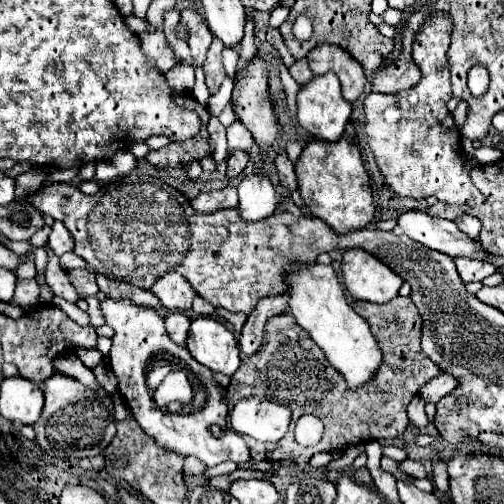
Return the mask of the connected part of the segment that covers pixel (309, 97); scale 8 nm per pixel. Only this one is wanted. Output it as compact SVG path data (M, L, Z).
M333 72L315 76L309 84L305 84L297 94L297 108L301 128L305 128L311 136L327 142L337 142L343 136L345 126L351 118L351 104L345 102L345 98L341 96L341 82Z

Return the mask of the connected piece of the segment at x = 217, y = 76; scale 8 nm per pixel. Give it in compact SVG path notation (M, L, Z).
M213 40L207 58L203 62L203 70L205 70L205 78L207 78L207 88L210 94L215 94L219 91L221 82L225 78L225 68L221 62L221 52L225 46L221 46L221 40Z

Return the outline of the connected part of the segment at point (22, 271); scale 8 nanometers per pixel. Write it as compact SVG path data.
M27 252L27 256L29 256L29 260L23 262L23 266L15 272L19 280L23 280L23 278L33 278L33 276L35 276L35 258L33 258L33 252Z

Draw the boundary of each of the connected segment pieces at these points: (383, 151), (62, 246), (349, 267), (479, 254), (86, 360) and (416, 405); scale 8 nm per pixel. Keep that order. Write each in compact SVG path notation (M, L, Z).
M437 14L423 24L413 44L413 60L421 64L423 72L421 82L397 94L367 94L363 100L365 132L375 154L375 162L385 176L387 186L395 194L411 196L417 200L435 196L437 200L449 204L479 206L483 196L473 186L469 172L463 166L461 134L447 108L447 102L453 98L447 68L449 32L451 20L445 14Z
M61 222L53 224L53 230L51 230L49 240L47 240L47 246L55 252L55 256L63 256L65 252L73 250L73 238L71 238L69 230Z
M361 248L345 250L341 270L343 270L343 284L355 300L383 304L393 300L403 284L401 276L397 276L373 254Z
M403 212L393 228L393 234L405 234L431 250L447 254L449 258L463 256L485 262L489 256L479 238L473 240L471 236L465 236L455 222L429 216L427 212Z
M77 350L77 356L83 360L83 364L87 368L93 368L93 366L97 366L97 364L101 364L105 360L105 356L101 352L97 352L97 350Z
M417 396L417 398L413 398L413 404L409 404L409 408L407 408L407 414L409 414L411 424L413 424L415 428L419 428L421 432L425 432L425 428L427 428L427 424L429 424L423 406L425 406L425 402L421 400L421 396Z

